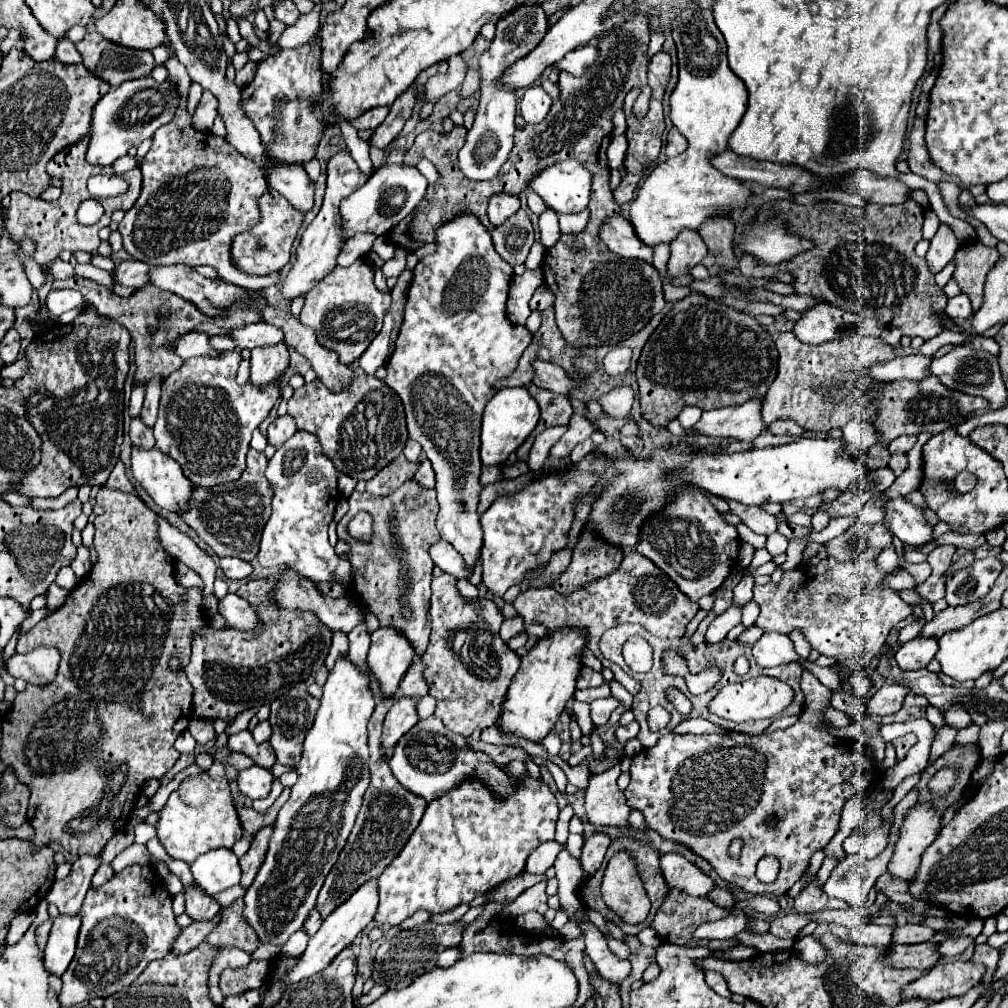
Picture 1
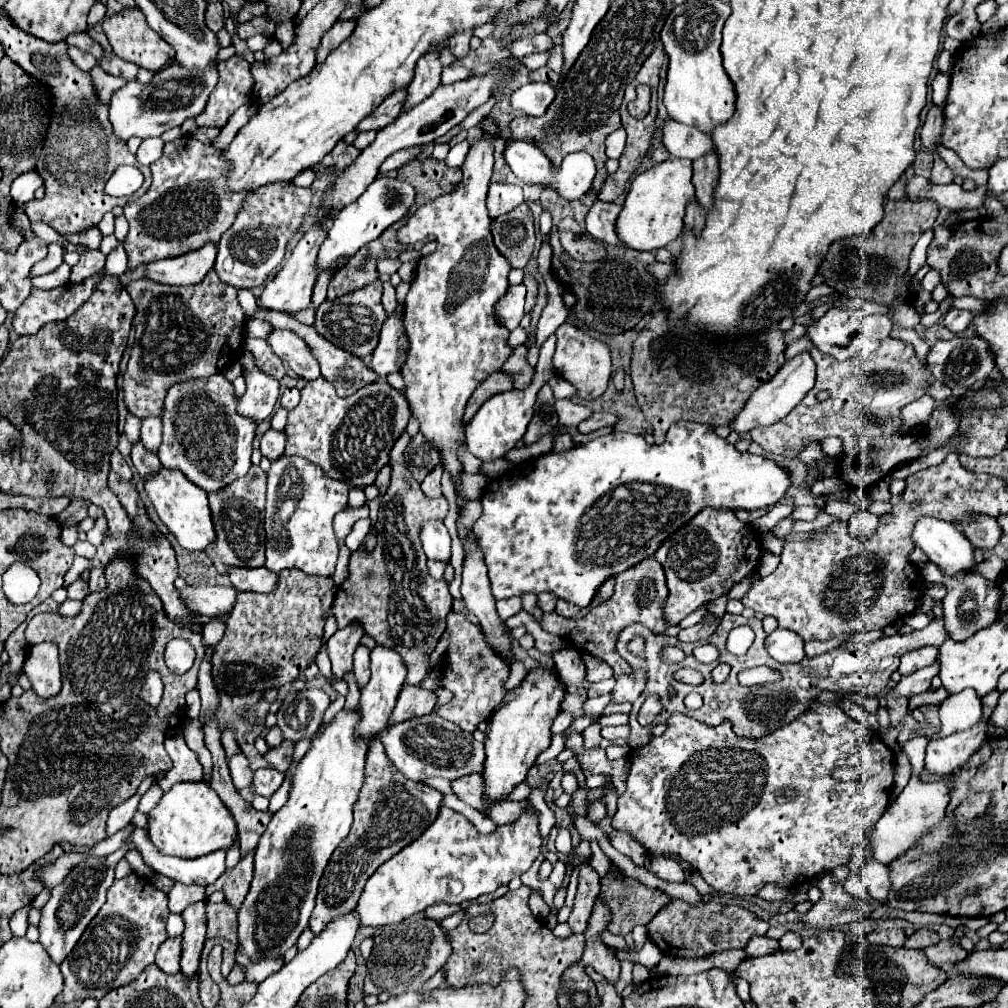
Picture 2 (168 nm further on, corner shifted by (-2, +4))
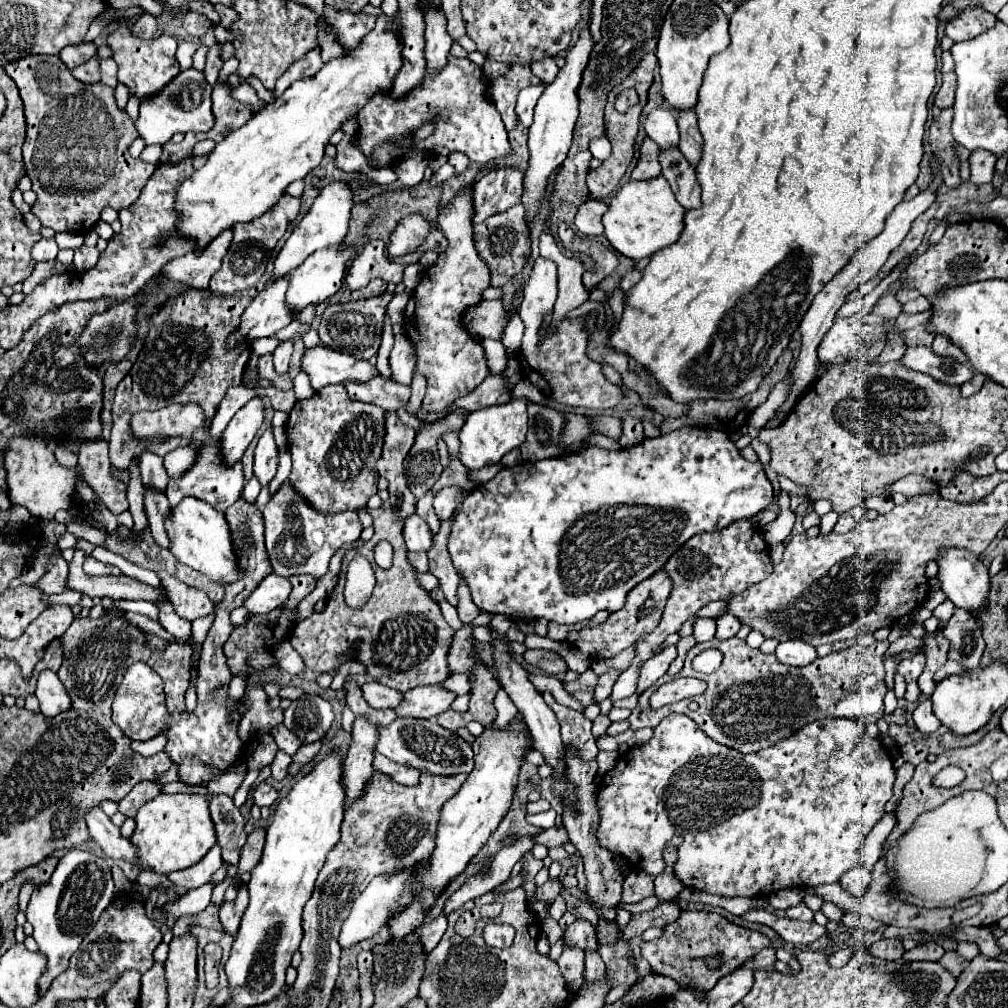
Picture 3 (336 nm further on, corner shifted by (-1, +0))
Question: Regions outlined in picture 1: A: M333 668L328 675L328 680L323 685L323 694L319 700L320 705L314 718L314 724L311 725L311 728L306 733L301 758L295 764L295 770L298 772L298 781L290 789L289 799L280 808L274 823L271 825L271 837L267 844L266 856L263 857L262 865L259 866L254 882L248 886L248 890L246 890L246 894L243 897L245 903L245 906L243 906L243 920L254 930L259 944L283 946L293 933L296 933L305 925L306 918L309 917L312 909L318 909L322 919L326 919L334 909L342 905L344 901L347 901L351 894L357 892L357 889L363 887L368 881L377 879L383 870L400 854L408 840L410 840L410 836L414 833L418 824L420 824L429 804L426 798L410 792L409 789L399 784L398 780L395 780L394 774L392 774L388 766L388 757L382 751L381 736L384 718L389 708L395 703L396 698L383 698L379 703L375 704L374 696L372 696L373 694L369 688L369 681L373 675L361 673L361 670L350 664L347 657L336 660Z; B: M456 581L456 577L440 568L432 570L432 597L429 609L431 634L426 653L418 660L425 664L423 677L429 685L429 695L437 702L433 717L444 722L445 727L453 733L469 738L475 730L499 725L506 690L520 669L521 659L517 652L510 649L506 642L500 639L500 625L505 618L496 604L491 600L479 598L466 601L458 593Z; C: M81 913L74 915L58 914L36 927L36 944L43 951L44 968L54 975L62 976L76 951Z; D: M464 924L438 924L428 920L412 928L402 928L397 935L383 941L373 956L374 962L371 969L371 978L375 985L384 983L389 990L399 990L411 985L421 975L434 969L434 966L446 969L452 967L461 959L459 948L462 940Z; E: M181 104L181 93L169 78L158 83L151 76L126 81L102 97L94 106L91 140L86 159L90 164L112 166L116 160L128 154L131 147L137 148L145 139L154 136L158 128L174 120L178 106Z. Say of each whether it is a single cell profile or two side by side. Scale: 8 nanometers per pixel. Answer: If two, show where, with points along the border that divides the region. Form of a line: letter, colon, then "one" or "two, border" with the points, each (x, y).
A: two, border (375, 704), (366, 725), (369, 781), (362, 795), (353, 827), (319, 888), (315, 907)
B: one
C: two, border (51, 918), (50, 929), (43, 950)
D: two, border (458, 946), (446, 948), (440, 952), (434, 958), (435, 965)
E: one

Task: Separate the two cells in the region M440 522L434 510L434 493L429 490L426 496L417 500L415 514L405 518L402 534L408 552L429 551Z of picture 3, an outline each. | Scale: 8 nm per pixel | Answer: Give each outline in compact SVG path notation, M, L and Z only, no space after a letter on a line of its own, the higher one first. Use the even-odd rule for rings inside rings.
M429 490L426 496L417 500L415 514L422 517L429 525L431 534L435 536L440 529L440 517L435 514L434 510L434 493Z
M417 514L405 518L402 534L408 552L426 552L433 545L434 535L431 534L429 525Z

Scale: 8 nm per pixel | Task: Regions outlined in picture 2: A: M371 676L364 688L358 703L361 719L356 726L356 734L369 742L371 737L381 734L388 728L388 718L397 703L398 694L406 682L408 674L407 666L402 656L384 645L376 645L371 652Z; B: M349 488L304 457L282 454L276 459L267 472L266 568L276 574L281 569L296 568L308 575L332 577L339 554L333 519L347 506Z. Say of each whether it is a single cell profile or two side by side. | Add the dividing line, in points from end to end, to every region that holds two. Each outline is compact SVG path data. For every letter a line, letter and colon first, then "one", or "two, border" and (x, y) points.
A: one
B: one

